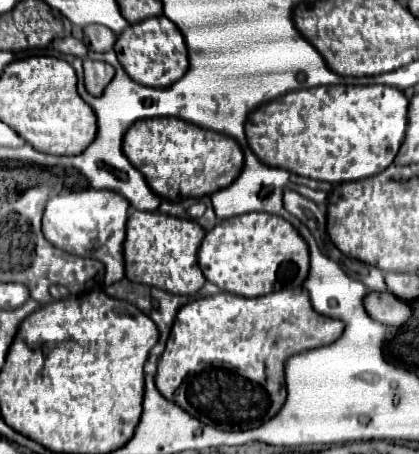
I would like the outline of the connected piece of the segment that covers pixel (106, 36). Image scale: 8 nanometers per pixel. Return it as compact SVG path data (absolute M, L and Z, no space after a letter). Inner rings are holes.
M88 25L84 27L84 37L88 41L88 47L92 51L112 51L114 41L116 41L116 33L112 33L108 27L102 25Z

